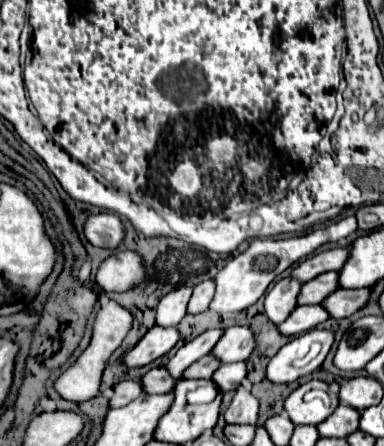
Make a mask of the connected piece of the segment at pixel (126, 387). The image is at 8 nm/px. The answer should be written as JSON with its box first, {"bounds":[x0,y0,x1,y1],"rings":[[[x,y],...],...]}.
{"bounds":[110,382,144,408],"rings":[[[120,382],[116,384],[114,388],[114,396],[110,400],[110,406],[112,408],[120,408],[120,406],[126,406],[130,404],[132,400],[136,400],[138,396],[144,394],[144,388],[142,388],[142,382]]]}

